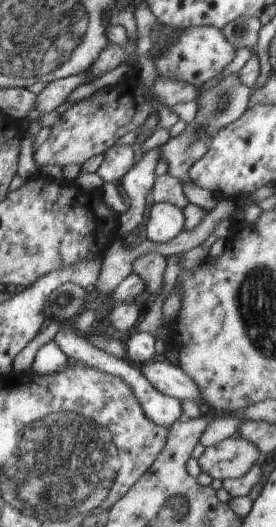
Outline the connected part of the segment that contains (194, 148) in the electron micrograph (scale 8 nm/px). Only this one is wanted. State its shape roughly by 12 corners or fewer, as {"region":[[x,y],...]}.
{"region":[[239,72],[199,88],[198,113],[160,147],[167,173],[189,203],[211,210],[217,197],[188,171],[212,137],[248,108]]}

